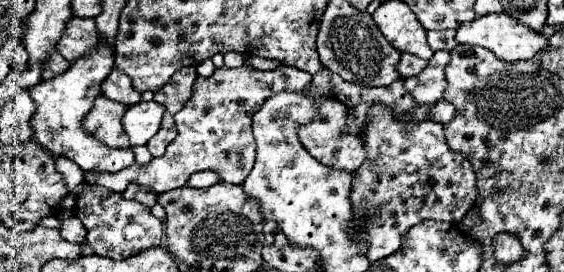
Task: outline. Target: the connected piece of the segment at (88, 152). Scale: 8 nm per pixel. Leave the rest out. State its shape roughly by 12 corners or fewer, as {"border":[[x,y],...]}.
{"border":[[105,44],[29,88],[35,140],[83,170],[119,172],[133,150],[89,136],[83,118],[113,68]]}

